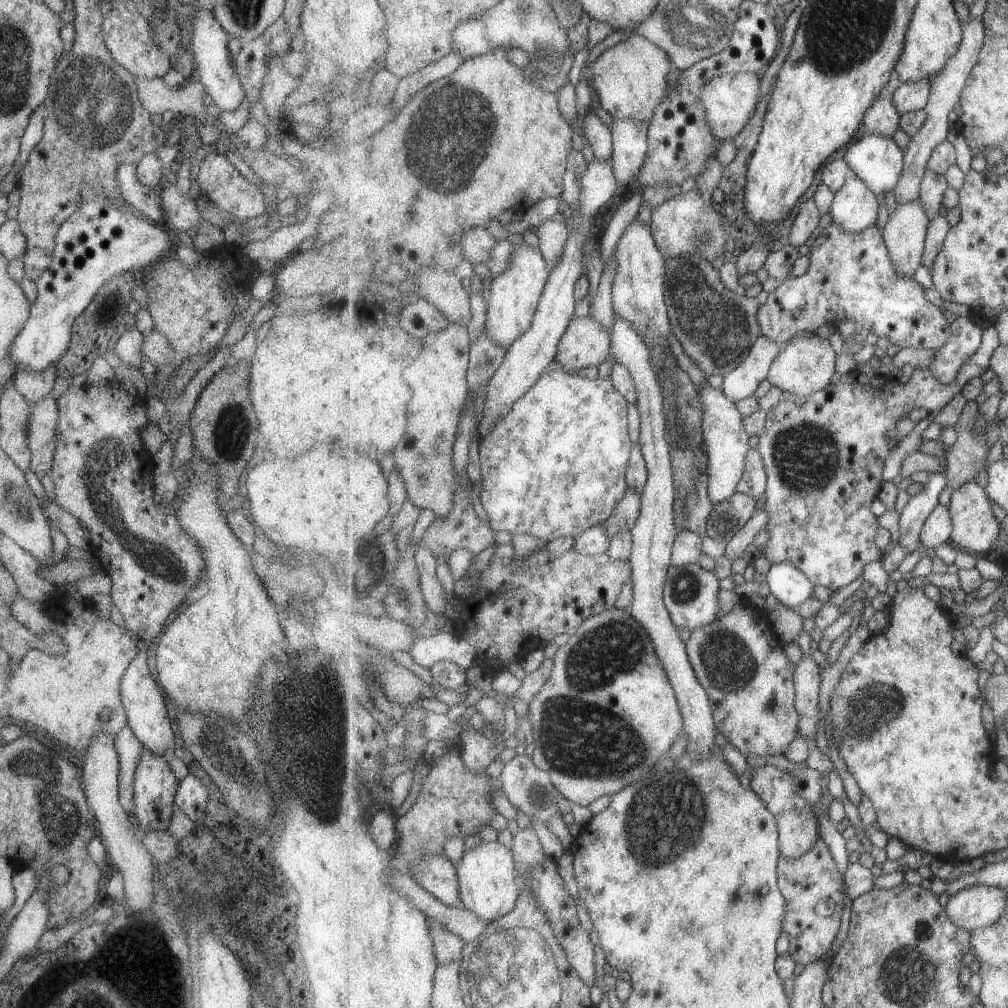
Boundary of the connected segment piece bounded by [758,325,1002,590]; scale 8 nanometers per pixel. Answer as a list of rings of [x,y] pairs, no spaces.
[[[991,326],[984,330],[983,342],[981,348],[975,352],[975,356],[971,356],[963,366],[961,366],[961,372],[957,376],[957,380],[953,384],[947,384],[943,386],[939,382],[939,378],[933,376],[933,370],[929,370],[929,367],[917,367],[914,373],[908,380],[908,382],[899,382],[894,375],[875,375],[866,376],[861,374],[859,370],[854,369],[847,374],[836,374],[833,376],[832,382],[829,382],[828,386],[825,386],[824,390],[820,392],[809,394],[808,396],[800,396],[799,394],[792,394],[791,392],[783,391],[780,396],[780,401],[775,407],[773,407],[767,414],[765,429],[758,436],[758,450],[763,456],[765,469],[768,472],[768,489],[766,490],[766,505],[765,509],[769,510],[771,514],[771,520],[769,520],[768,532],[770,534],[769,540],[765,545],[763,551],[764,556],[772,564],[778,564],[779,562],[791,562],[793,566],[797,566],[799,570],[805,572],[805,575],[813,582],[813,585],[822,585],[832,590],[839,590],[847,584],[851,585],[851,582],[862,577],[865,573],[865,568],[869,565],[869,562],[873,560],[883,560],[881,548],[877,546],[875,542],[875,536],[877,536],[877,530],[879,530],[879,520],[877,516],[873,514],[873,502],[875,498],[878,498],[879,492],[881,492],[884,481],[884,469],[886,466],[887,458],[891,455],[891,452],[899,446],[899,430],[897,430],[897,424],[901,418],[909,416],[909,412],[913,408],[925,409],[930,415],[938,413],[950,400],[955,398],[955,395],[961,392],[963,386],[967,384],[968,380],[975,376],[981,376],[991,369],[993,354],[995,350],[1001,346],[1001,338],[999,330],[996,326]]]

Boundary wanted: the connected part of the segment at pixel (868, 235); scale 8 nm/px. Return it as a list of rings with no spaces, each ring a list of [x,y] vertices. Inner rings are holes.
[[[832,222],[821,230],[810,250],[810,266],[807,274],[789,278],[768,295],[767,302],[760,307],[758,318],[763,334],[778,343],[787,343],[802,331],[816,331],[823,325],[835,326],[851,320],[857,329],[873,332],[877,337],[887,338],[889,343],[904,348],[939,350],[952,338],[952,326],[933,302],[925,298],[925,288],[915,282],[913,276],[903,276],[893,264],[888,244],[877,224],[865,228],[863,232],[845,232],[839,222]]]

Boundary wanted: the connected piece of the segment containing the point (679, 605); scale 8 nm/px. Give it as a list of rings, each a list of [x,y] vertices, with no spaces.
[[[697,562],[681,564],[681,566],[672,564],[667,572],[664,602],[673,616],[675,626],[679,629],[687,628],[692,634],[693,630],[716,622],[719,610],[721,610],[719,590],[719,578],[712,571],[704,570]]]

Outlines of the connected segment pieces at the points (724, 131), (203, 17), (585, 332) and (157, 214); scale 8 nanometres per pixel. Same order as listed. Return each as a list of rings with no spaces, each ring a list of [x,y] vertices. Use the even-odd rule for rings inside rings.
[[[725,73],[705,83],[701,100],[706,108],[708,123],[718,139],[731,142],[749,124],[757,103],[761,100],[760,77],[758,73]]]
[[[201,6],[196,17],[192,19],[193,32],[190,47],[196,63],[195,77],[204,86],[205,92],[212,98],[212,102],[220,111],[233,112],[244,99],[244,90],[234,73],[231,56],[227,50],[226,32],[213,18],[210,8]]]
[[[572,318],[558,345],[556,361],[564,370],[598,367],[612,358],[611,334],[596,318]]]
[[[123,163],[117,167],[115,178],[122,199],[146,220],[163,225],[165,218],[158,190],[146,187],[137,180],[135,165]]]

